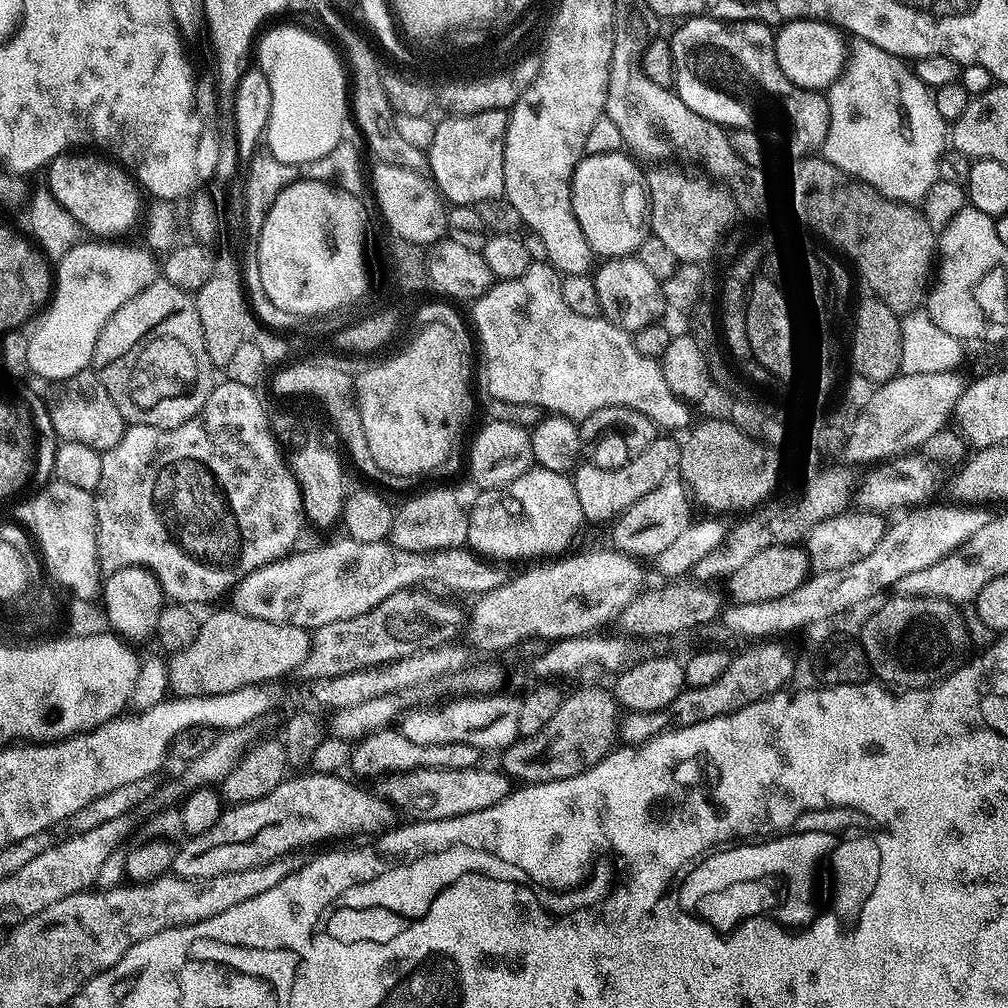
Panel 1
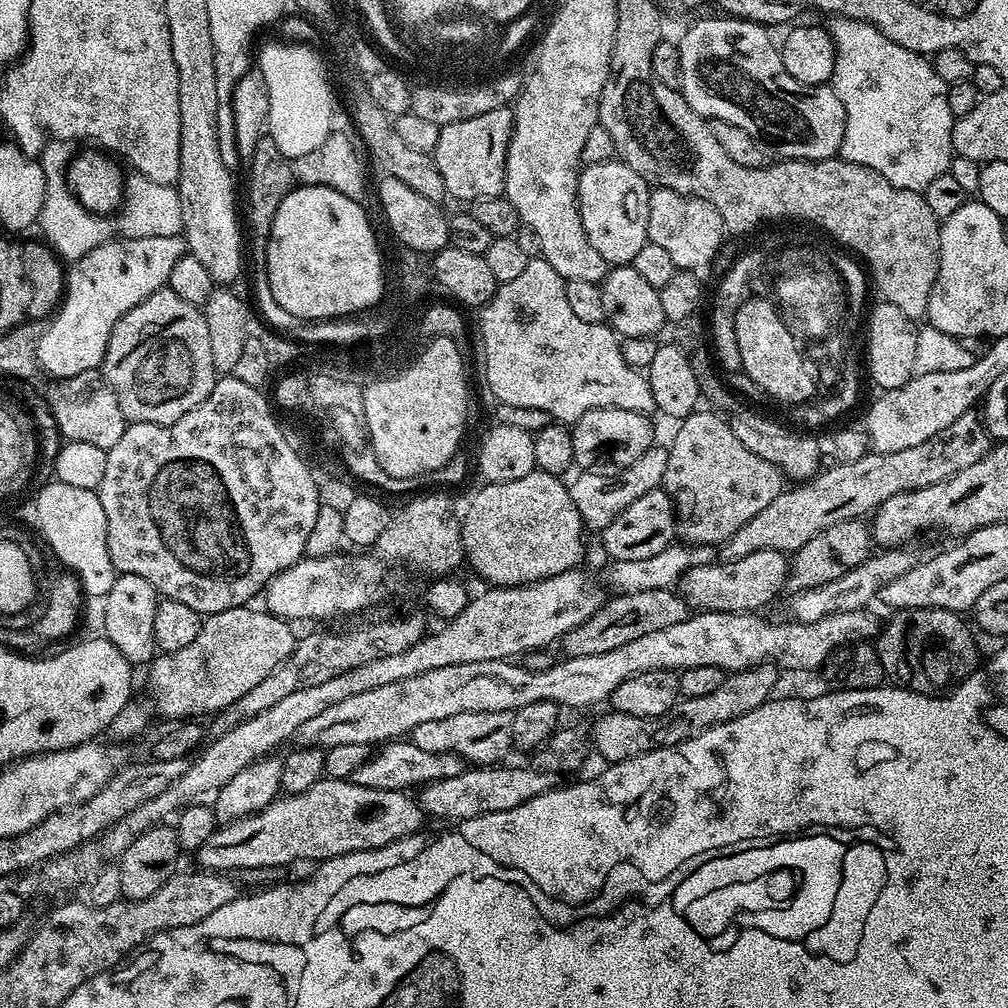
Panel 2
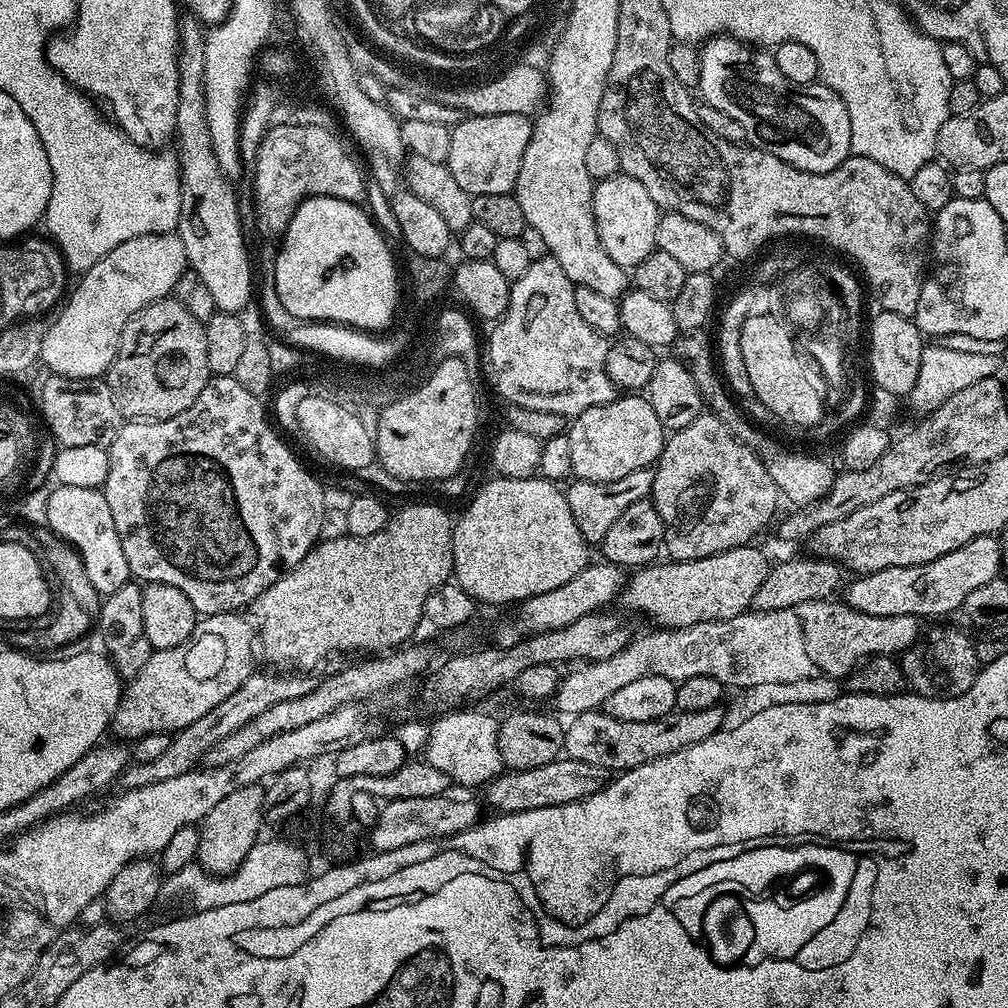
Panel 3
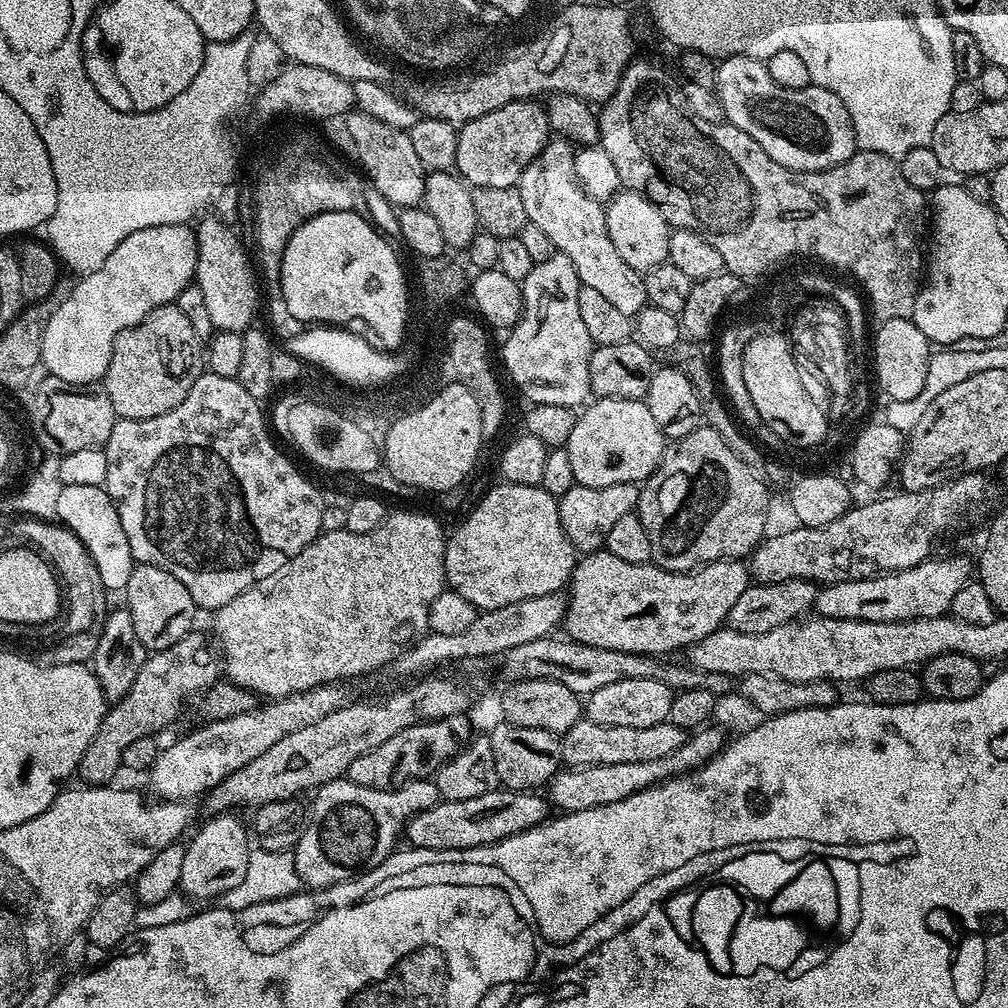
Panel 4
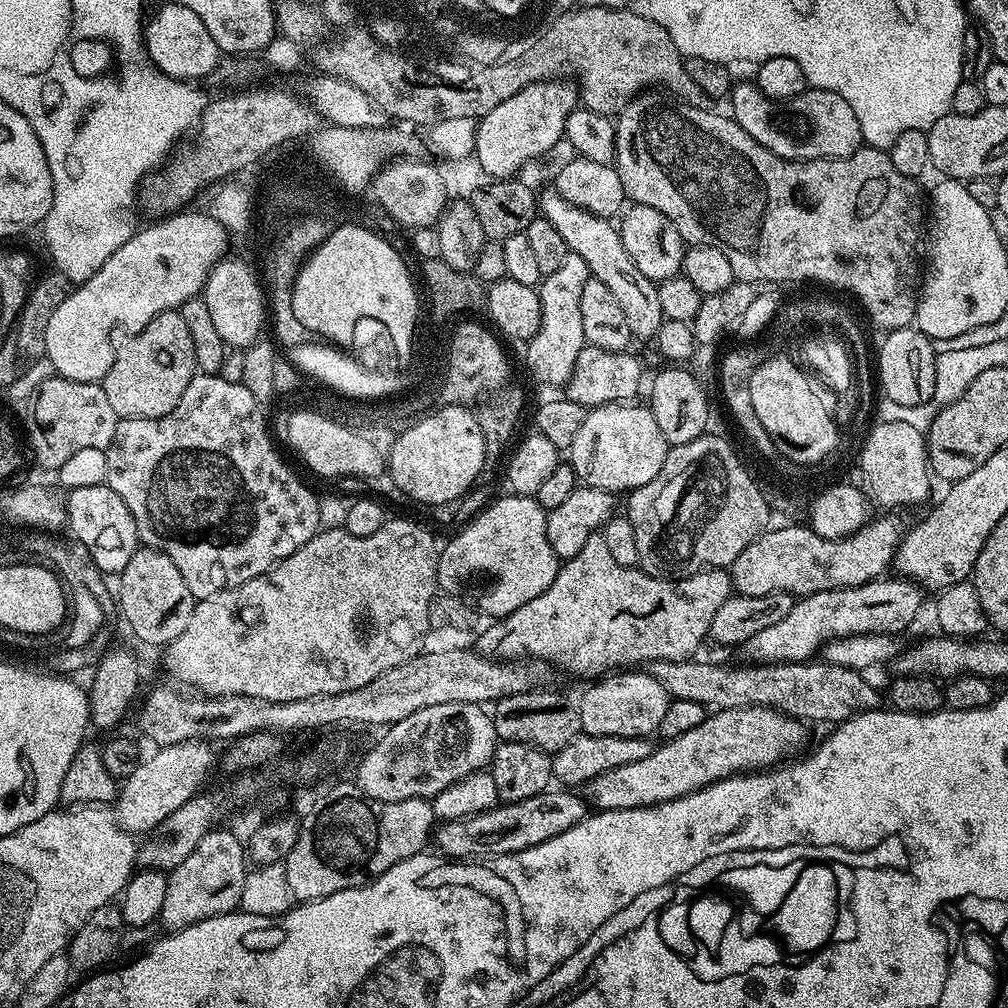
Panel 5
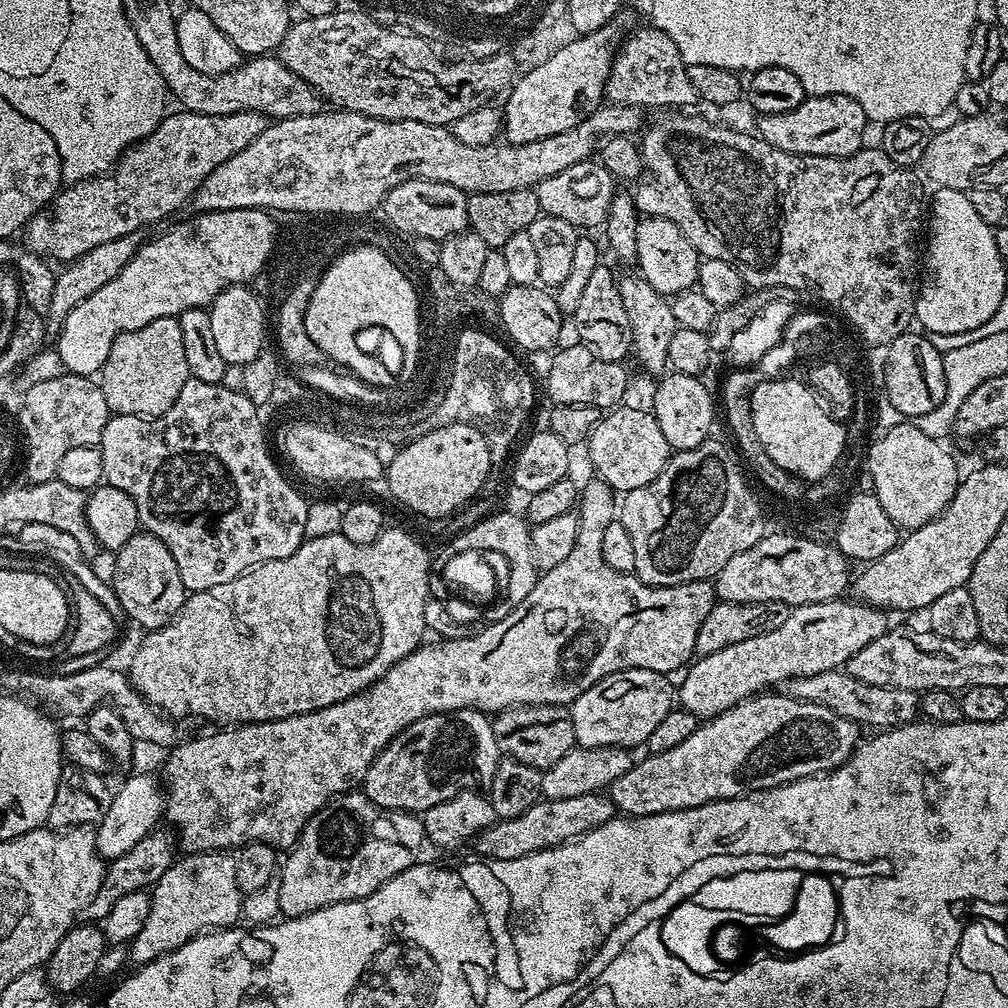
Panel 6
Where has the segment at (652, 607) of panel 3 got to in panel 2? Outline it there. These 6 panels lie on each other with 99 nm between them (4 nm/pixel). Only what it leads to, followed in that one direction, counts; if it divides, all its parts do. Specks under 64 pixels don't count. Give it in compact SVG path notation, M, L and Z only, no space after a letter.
M758 550L746 558L720 560L716 564L693 563L684 573L678 588L693 609L706 612L759 613L776 595L785 591L790 560L778 550Z

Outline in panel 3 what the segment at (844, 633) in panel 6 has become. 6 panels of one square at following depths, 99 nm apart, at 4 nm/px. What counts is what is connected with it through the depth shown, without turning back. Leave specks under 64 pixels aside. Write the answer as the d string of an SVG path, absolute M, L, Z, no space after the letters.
M979 536L966 542L966 546L958 546L958 550L942 558L934 558L934 562L926 562L922 566L887 568L857 575L853 579L856 581L848 588L846 602L854 610L862 610L862 614L906 614L917 618L948 616L951 612L959 613L966 597L973 590L978 590L978 586L1001 575L1000 563L1002 557L999 539L996 536Z

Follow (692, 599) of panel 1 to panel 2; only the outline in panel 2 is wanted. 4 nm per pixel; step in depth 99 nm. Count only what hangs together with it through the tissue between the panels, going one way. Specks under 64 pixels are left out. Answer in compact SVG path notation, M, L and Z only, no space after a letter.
M672 588L662 590L642 590L625 596L616 594L605 599L604 604L582 626L574 626L562 638L563 655L585 656L586 654L606 654L610 650L618 650L618 646L626 646L626 642L634 642L634 638L642 638L642 634L650 634L653 630L663 630L666 626L675 626L690 615L690 605L679 591Z

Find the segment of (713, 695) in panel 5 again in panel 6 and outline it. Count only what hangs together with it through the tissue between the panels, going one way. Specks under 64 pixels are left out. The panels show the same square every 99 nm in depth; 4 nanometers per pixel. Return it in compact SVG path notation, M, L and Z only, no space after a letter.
M822 670L822 674L810 674L802 678L789 678L782 685L783 695L814 702L818 706L826 706L826 710L834 710L834 714L842 714L842 718L853 720L868 730L887 730L903 724L911 724L917 719L920 696L906 689L895 686L870 685L859 681L845 670Z

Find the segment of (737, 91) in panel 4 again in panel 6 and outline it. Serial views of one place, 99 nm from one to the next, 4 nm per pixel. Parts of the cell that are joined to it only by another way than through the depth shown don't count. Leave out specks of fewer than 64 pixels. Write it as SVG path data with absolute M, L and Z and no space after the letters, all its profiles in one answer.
M835 92L832 96L808 96L798 106L794 106L794 110L786 110L786 114L760 116L758 122L760 139L778 150L803 156L854 154L865 143L864 127L869 127L870 124L862 106L858 106L854 98L843 96L841 92Z

